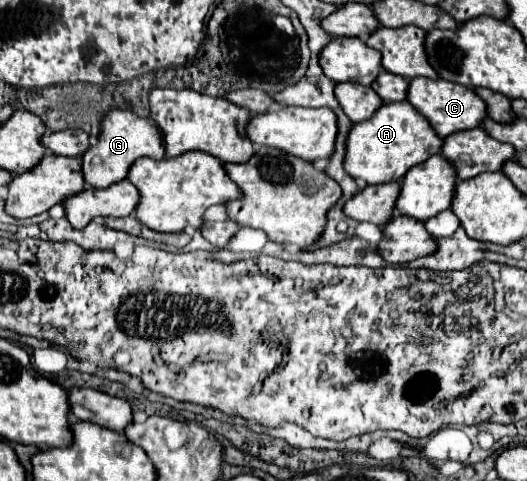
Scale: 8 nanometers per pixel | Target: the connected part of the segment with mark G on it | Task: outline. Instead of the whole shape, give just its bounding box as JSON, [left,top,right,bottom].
[82,108,164,188]

